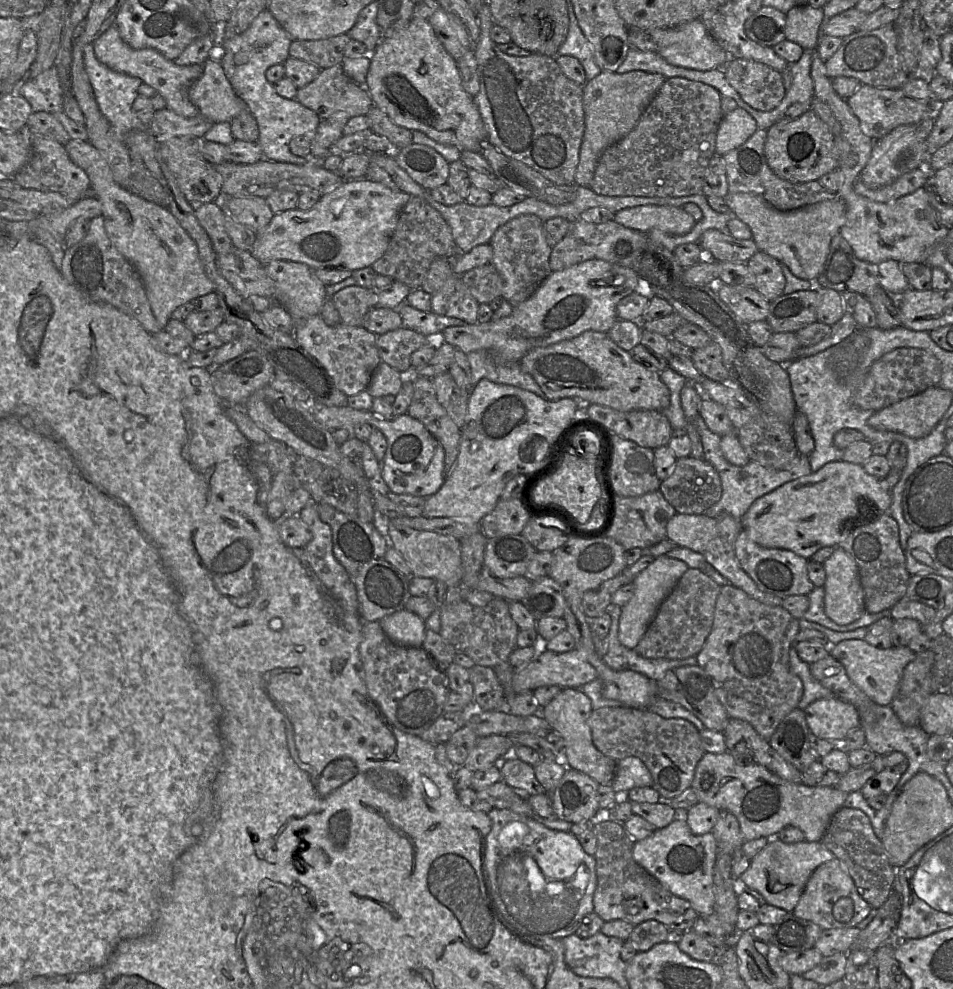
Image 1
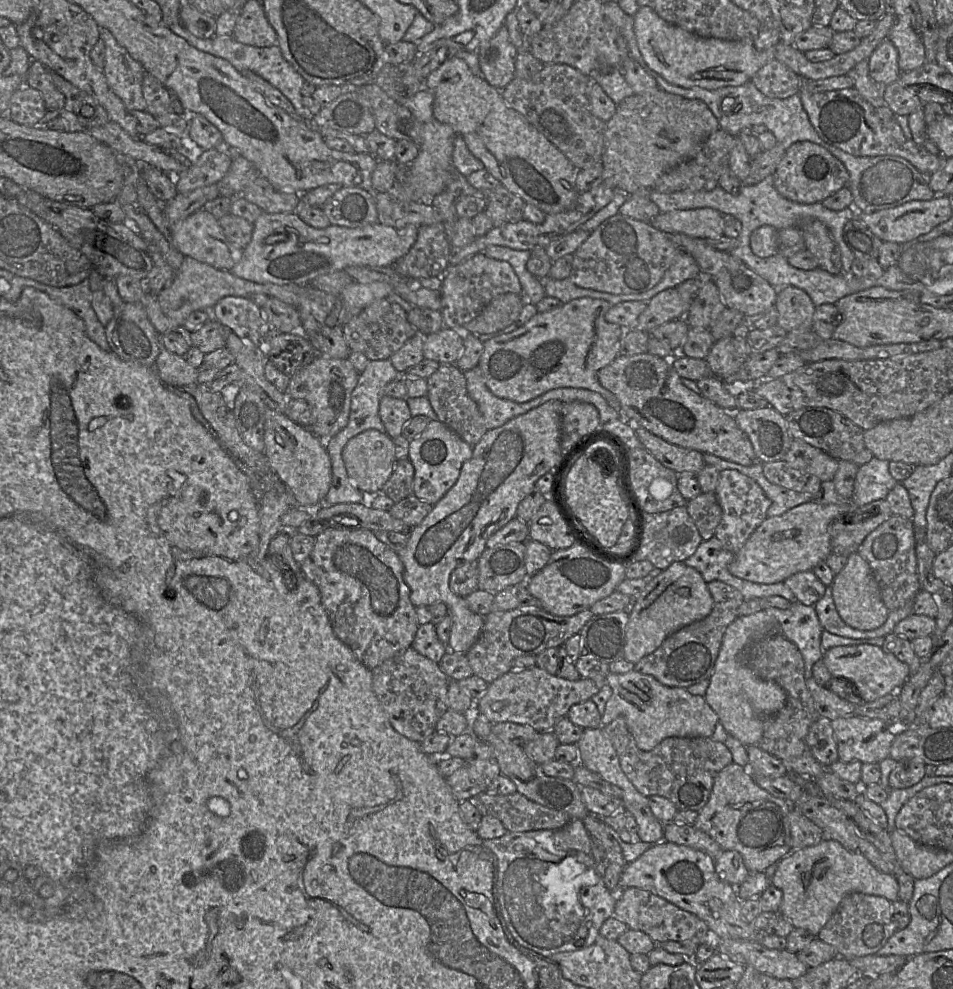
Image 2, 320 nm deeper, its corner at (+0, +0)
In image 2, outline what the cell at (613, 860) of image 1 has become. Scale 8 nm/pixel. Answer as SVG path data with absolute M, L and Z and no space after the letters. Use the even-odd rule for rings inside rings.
M628 887L620 889L616 893L613 916L625 923L629 929L644 932L656 944L667 941L692 941L701 945L714 940L707 924L697 916L641 888Z

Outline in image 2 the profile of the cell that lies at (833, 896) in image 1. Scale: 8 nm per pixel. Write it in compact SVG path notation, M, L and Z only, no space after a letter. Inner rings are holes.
M850 893L842 898L816 938L833 946L838 956L850 959L877 954L897 930L889 900L881 896Z

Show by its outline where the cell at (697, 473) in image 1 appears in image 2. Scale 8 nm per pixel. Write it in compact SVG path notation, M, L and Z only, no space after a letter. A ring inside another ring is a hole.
M702 492L697 497L688 500L685 507L702 539L711 539L722 516L722 510L715 493Z

